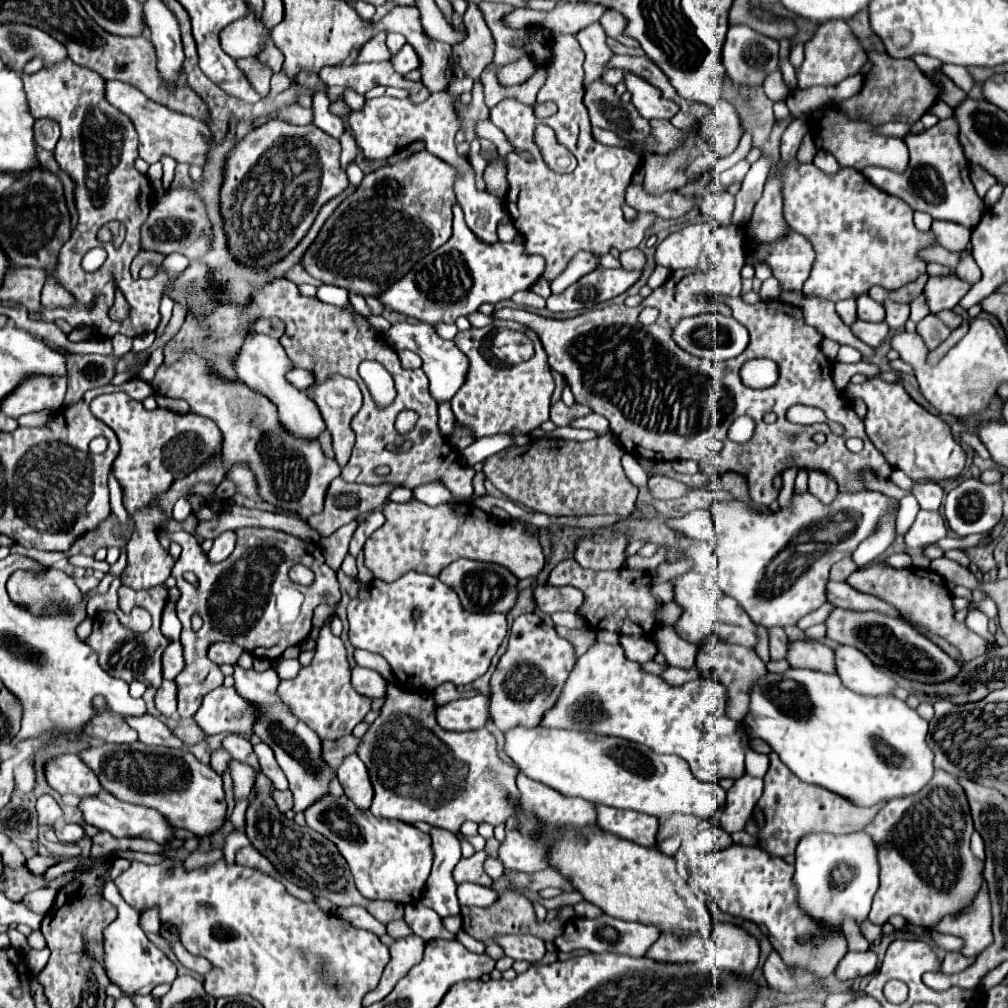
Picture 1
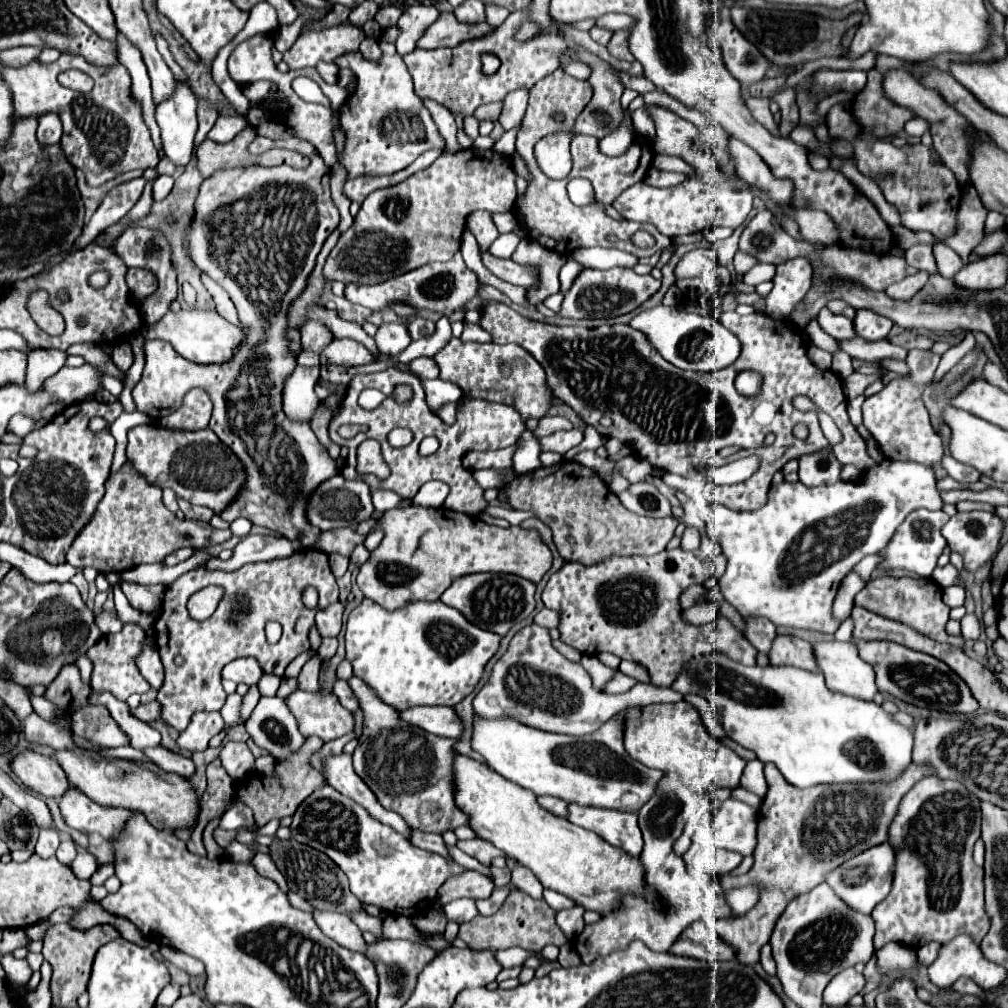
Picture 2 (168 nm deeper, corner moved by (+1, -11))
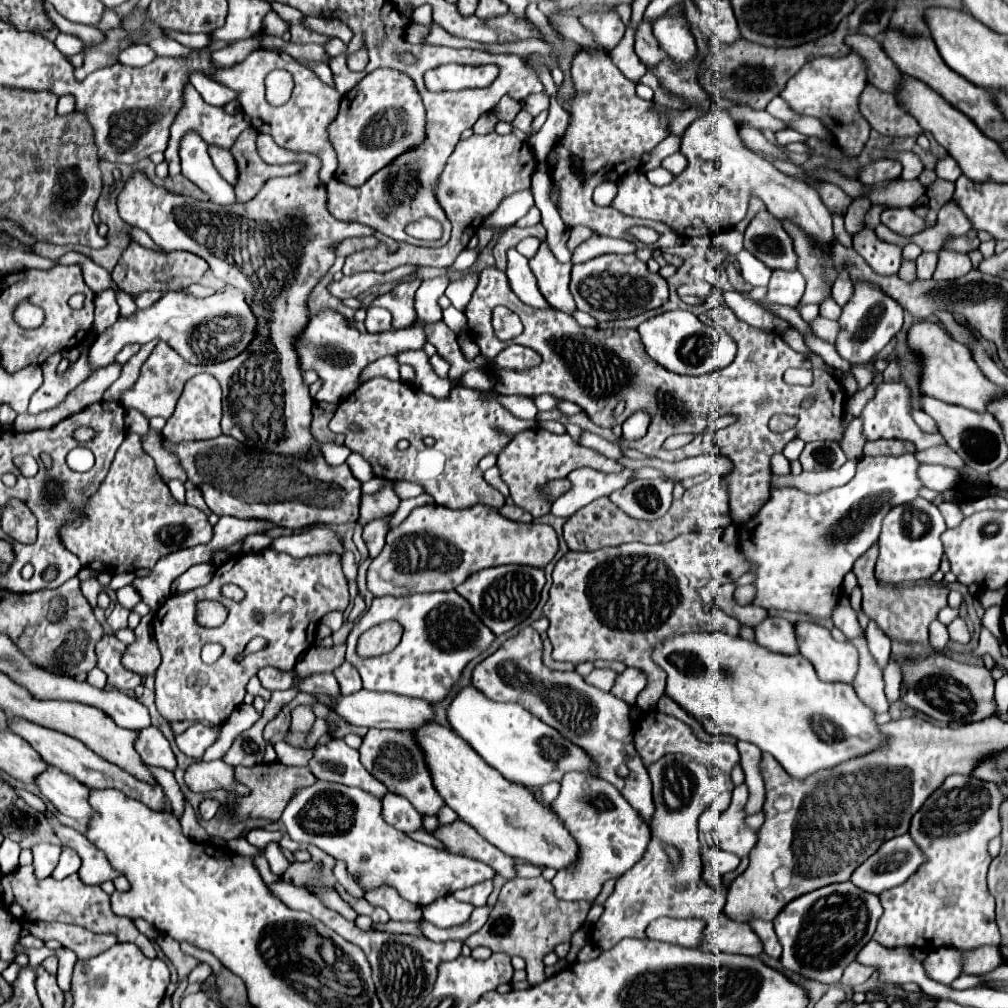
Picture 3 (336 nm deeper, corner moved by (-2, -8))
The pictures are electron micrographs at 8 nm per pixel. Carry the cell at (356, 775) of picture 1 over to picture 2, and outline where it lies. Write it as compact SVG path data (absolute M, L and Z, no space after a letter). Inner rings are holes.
M340 753L340 755L334 755L334 757L326 759L326 783L332 785L342 795L354 799L358 805L362 805L366 811L370 811L370 815L374 819L378 819L384 825L390 825L400 835L410 839L410 827L404 823L404 819L400 815L396 815L394 811L386 811L378 803L378 799L370 791L370 787L354 773L352 755Z

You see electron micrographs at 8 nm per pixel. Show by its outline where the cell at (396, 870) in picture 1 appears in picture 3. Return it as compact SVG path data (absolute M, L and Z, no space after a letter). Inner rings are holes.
M315 782L309 788L301 788L287 804L281 822L289 836L299 844L313 844L337 860L345 860L349 874L361 874L361 882L367 888L389 884L397 892L419 906L427 906L441 896L449 896L455 890L469 888L481 880L493 880L497 872L487 864L419 844L395 830L381 818L381 800L369 796L361 788L351 788L333 782Z

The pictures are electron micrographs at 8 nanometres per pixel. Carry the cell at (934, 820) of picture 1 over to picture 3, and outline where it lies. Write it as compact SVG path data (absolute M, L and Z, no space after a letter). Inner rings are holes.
M953 774L945 778L943 786L929 796L925 806L913 816L909 834L919 844L919 848L929 856L929 862L923 864L917 874L913 874L905 884L885 890L879 894L881 904L885 908L873 940L885 946L917 946L925 952L937 950L941 946L953 946L959 950L969 950L985 944L999 946L999 930L995 924L995 900L987 890L987 868L991 864L991 856L987 852L987 844L991 838L1001 834L999 822L999 806L1005 798L1001 796L1001 788L993 782L977 780L973 776Z

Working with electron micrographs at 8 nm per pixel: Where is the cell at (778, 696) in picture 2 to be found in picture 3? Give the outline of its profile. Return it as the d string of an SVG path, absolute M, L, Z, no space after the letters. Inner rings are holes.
M687 632L657 644L653 660L667 674L665 694L709 734L727 734L759 746L793 778L837 766L885 742L873 722L875 714L857 698L853 686L821 682L801 654L775 654L725 632ZM827 722L835 726L833 738L827 734Z

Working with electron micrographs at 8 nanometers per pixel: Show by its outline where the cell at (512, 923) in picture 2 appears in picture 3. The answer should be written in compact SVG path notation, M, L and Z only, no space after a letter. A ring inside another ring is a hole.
M513 878L507 880L499 892L499 900L493 906L487 924L471 934L465 944L473 950L477 946L487 946L493 952L505 952L509 956L521 956L527 962L527 982L531 986L545 980L543 956L553 952L555 946L570 942L573 932L577 932L589 912L589 902L565 902L557 900L553 884L541 878Z

